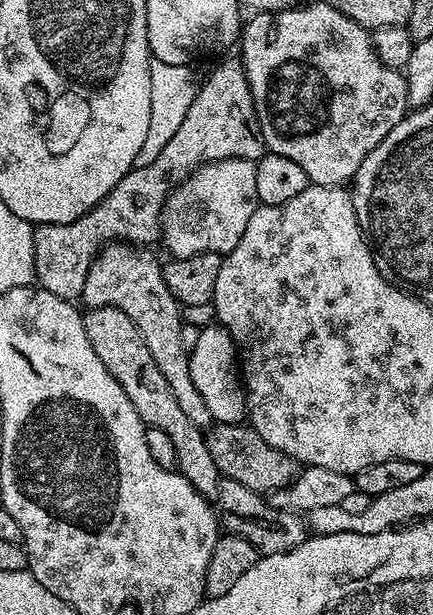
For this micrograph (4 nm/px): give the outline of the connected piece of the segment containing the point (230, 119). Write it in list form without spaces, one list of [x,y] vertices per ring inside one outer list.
[[[238,58],[227,59],[219,63],[207,75],[207,80],[198,84],[195,99],[189,105],[184,121],[170,138],[169,143],[161,150],[151,165],[145,168],[132,167],[131,172],[97,204],[89,213],[77,217],[77,221],[68,223],[40,223],[34,228],[33,261],[35,262],[35,278],[38,286],[49,293],[68,301],[75,301],[82,296],[85,277],[89,277],[89,269],[99,252],[112,241],[122,241],[132,245],[158,244],[161,239],[161,220],[163,206],[167,204],[167,197],[173,188],[184,183],[188,177],[204,163],[221,161],[222,159],[249,159],[258,161],[263,158],[265,148],[263,138],[259,135],[259,122],[253,105],[253,93],[249,89],[247,74],[243,71],[243,64]]]

